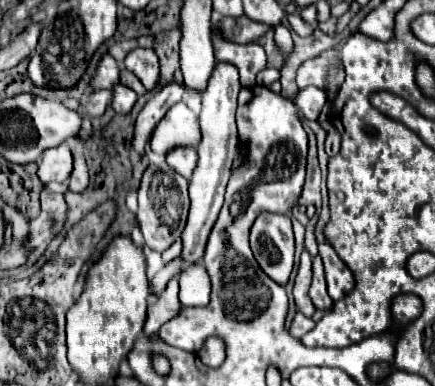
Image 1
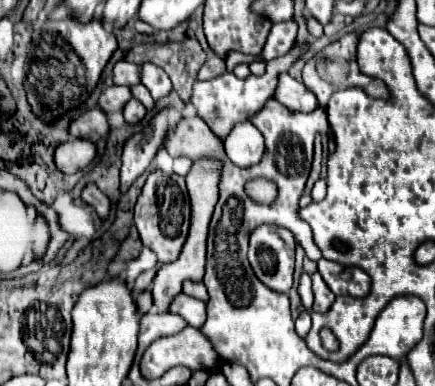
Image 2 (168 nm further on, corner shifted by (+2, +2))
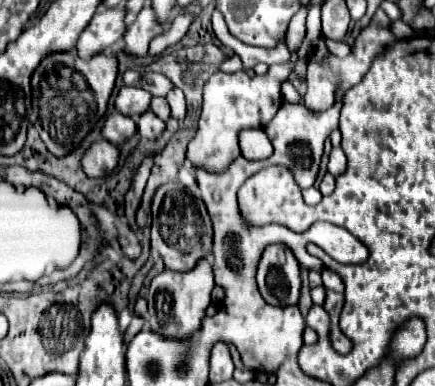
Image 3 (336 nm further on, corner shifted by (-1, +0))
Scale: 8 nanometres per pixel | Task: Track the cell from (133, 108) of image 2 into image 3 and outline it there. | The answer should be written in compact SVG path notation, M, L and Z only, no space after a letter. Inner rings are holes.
M151 110L143 112L143 116L139 116L139 120L137 120L137 132L145 138L155 140L161 136L163 130L165 130L165 122L159 120Z

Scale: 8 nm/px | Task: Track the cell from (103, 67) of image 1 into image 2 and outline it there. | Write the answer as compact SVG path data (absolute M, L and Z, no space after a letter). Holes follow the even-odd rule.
M120 60L114 68L114 84L124 84L124 86L140 84L140 66Z

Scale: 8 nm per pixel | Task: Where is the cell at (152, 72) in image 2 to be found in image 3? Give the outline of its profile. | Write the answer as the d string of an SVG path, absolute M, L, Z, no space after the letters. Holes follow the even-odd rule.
M173 88L171 94L167 94L165 98L169 102L171 116L177 118L177 120L183 120L183 116L185 116L185 98L183 98L183 92L179 88Z

